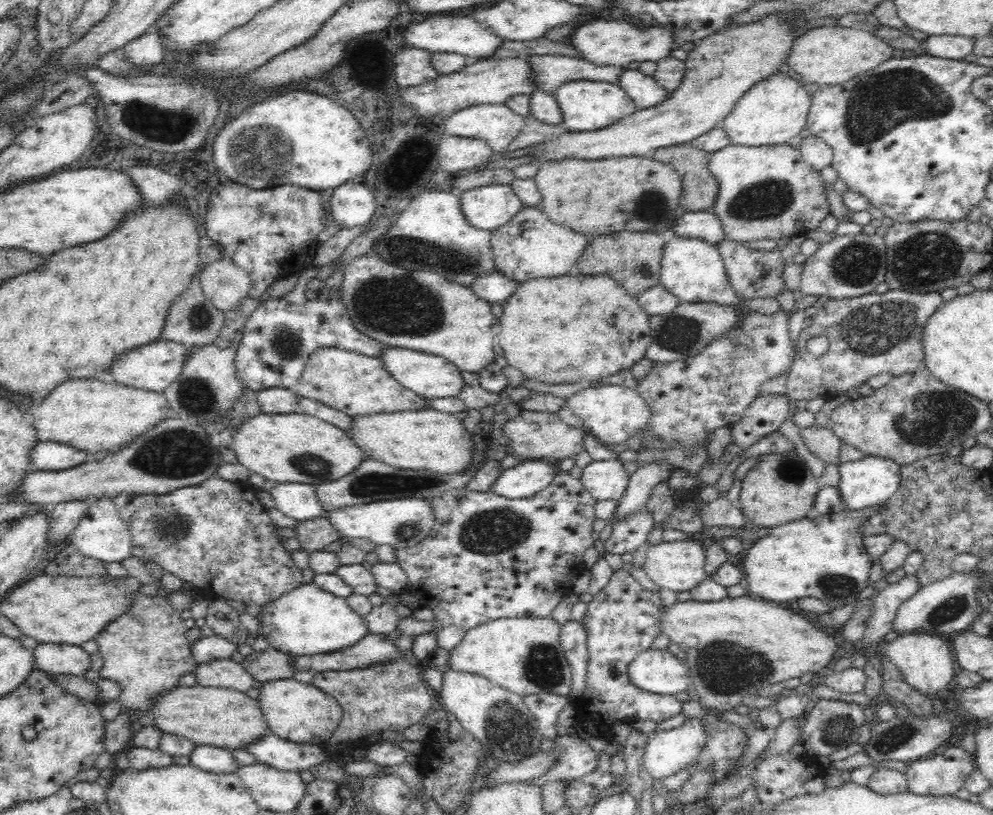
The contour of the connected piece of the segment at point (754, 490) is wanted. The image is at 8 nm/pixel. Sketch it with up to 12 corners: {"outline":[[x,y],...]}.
{"outline":[[795,449],[760,455],[741,480],[748,522],[801,519],[820,490]]}

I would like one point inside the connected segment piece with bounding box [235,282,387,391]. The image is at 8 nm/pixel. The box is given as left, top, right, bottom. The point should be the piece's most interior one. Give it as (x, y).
(280, 335)

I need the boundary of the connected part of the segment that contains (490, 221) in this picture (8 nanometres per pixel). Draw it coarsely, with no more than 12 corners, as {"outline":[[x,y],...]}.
{"outline":[[511,185],[457,196],[467,222],[501,227],[523,208]]}

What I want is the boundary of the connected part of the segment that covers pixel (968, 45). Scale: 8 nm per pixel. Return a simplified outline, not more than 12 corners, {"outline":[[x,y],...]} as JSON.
{"outline":[[929,35],[921,41],[925,52],[960,60],[972,52],[975,39]]}

